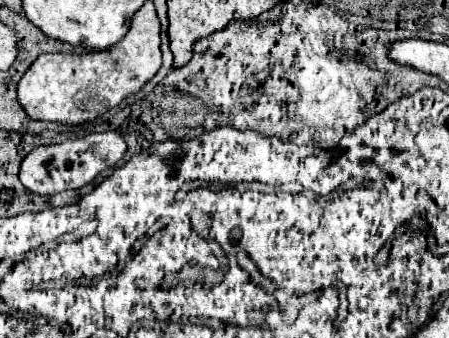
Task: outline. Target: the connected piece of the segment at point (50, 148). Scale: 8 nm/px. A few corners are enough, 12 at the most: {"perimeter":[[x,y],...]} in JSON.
{"perimeter":[[114,131],[42,145],[20,181],[38,195],[80,189],[124,157]]}

